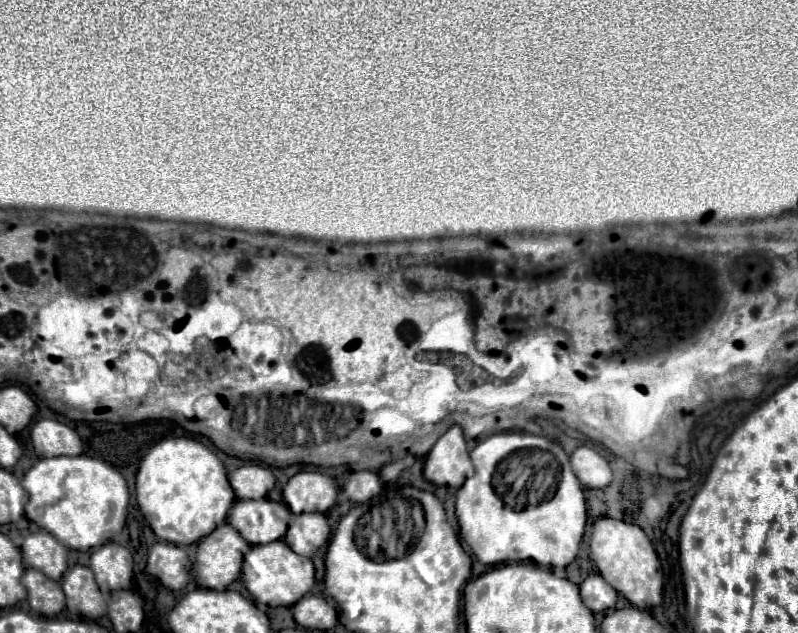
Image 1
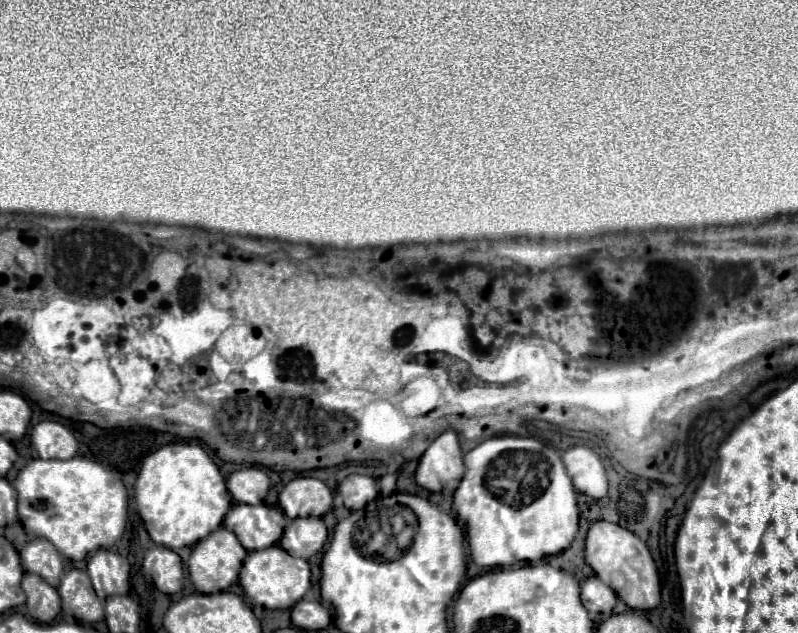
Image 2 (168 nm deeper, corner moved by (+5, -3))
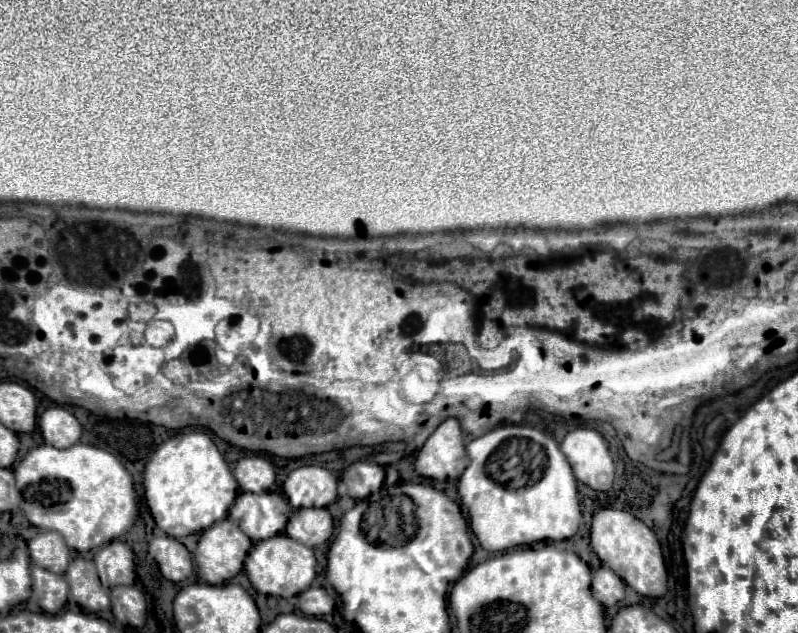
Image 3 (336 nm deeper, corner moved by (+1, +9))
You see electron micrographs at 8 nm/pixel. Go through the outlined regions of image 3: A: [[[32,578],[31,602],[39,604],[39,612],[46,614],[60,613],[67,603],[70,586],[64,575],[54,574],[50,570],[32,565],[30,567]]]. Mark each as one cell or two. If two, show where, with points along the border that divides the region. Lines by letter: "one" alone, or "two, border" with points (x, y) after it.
A: one

